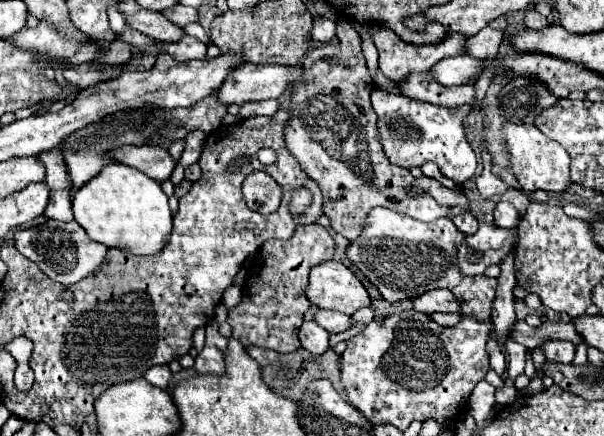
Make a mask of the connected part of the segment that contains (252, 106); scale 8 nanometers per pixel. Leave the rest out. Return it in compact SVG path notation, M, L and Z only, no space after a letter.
M267 99L267 101L249 101L241 107L241 117L253 117L253 115L267 115L273 117L273 113L277 113L281 107L279 99Z

